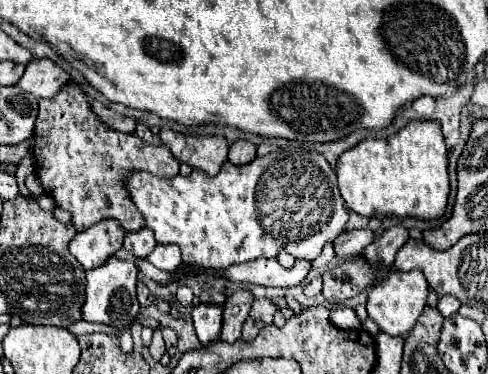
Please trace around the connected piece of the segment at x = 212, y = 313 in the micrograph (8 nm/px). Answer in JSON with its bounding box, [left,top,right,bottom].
[192,303,222,347]

